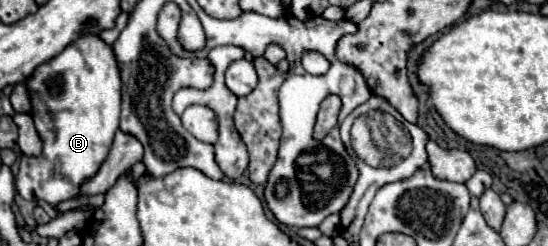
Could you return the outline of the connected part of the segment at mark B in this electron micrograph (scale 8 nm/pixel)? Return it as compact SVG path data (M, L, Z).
M84 35L80 41L68 45L60 55L52 61L40 65L24 85L30 91L30 115L34 119L38 137L42 141L42 153L38 157L22 155L20 171L16 175L16 191L22 199L34 201L42 199L48 205L56 207L66 199L74 199L80 195L80 187L92 179L104 159L108 157L110 145L114 141L114 133L118 129L120 117L120 71L112 47L108 47L98 35Z

